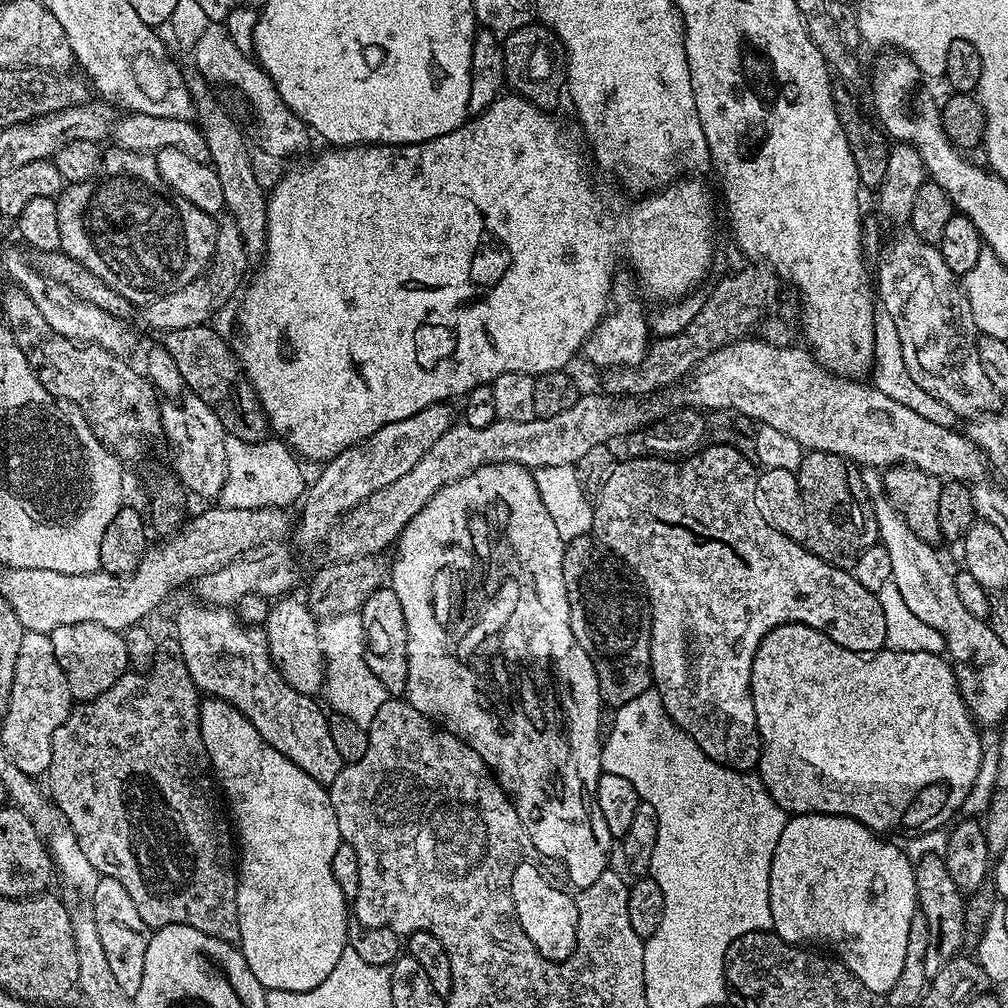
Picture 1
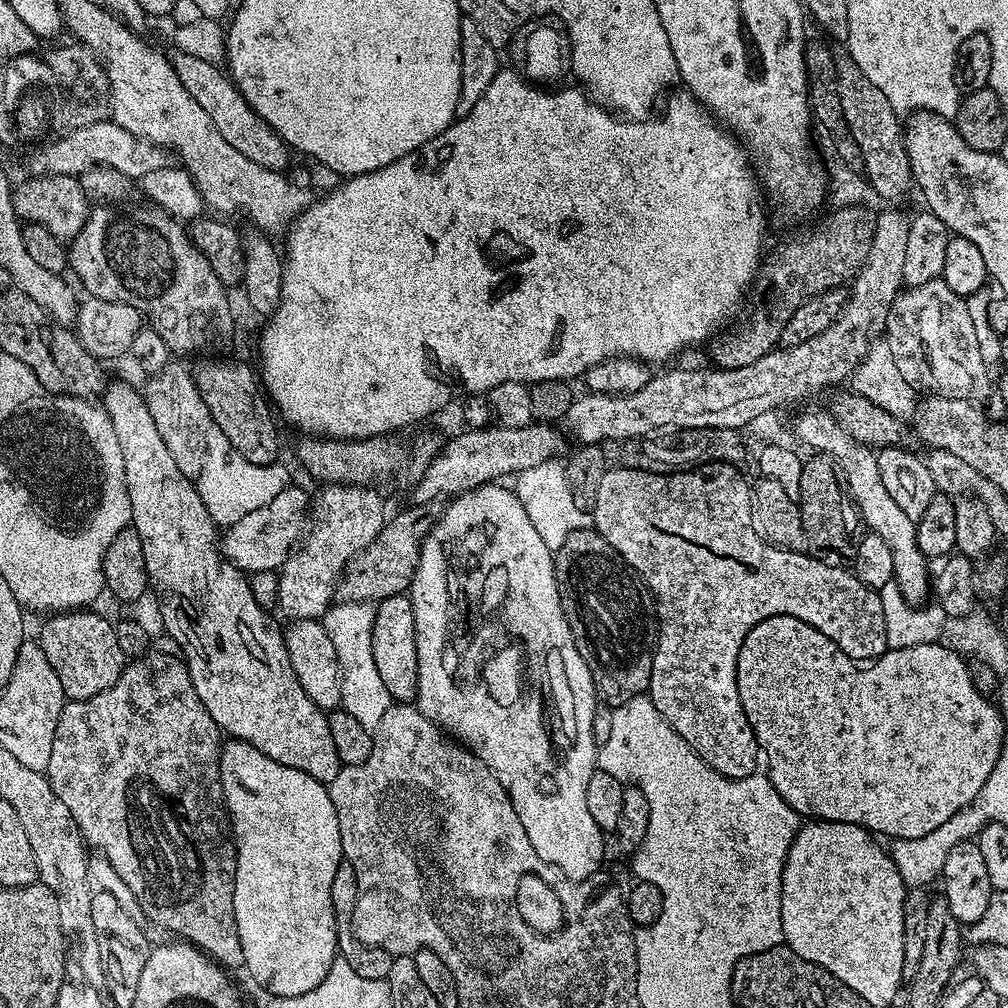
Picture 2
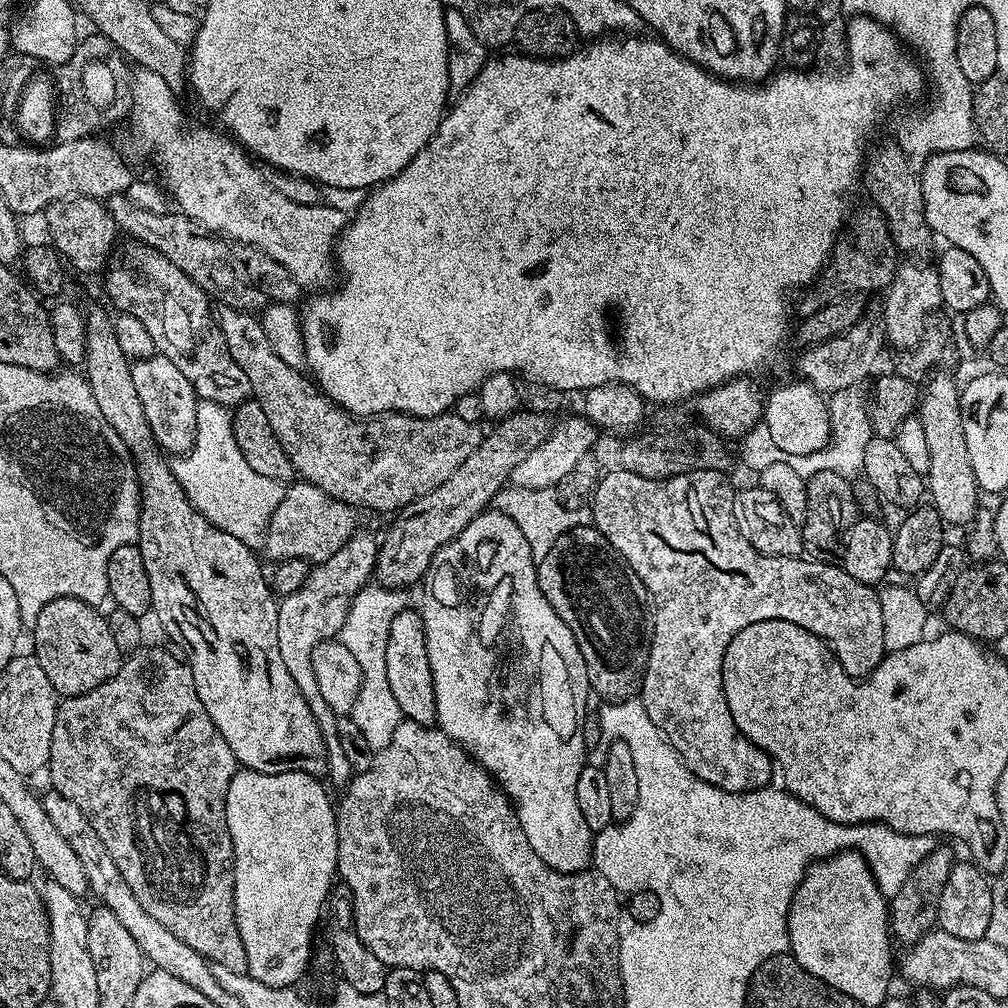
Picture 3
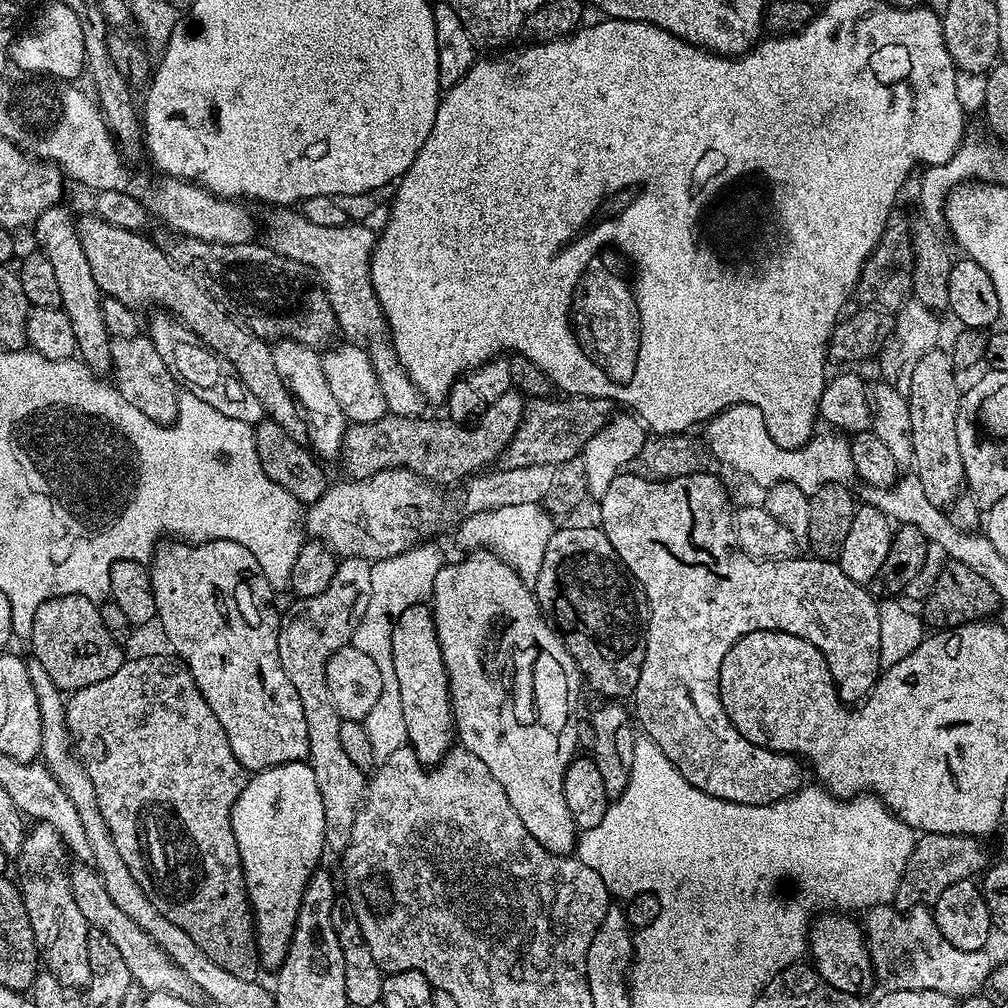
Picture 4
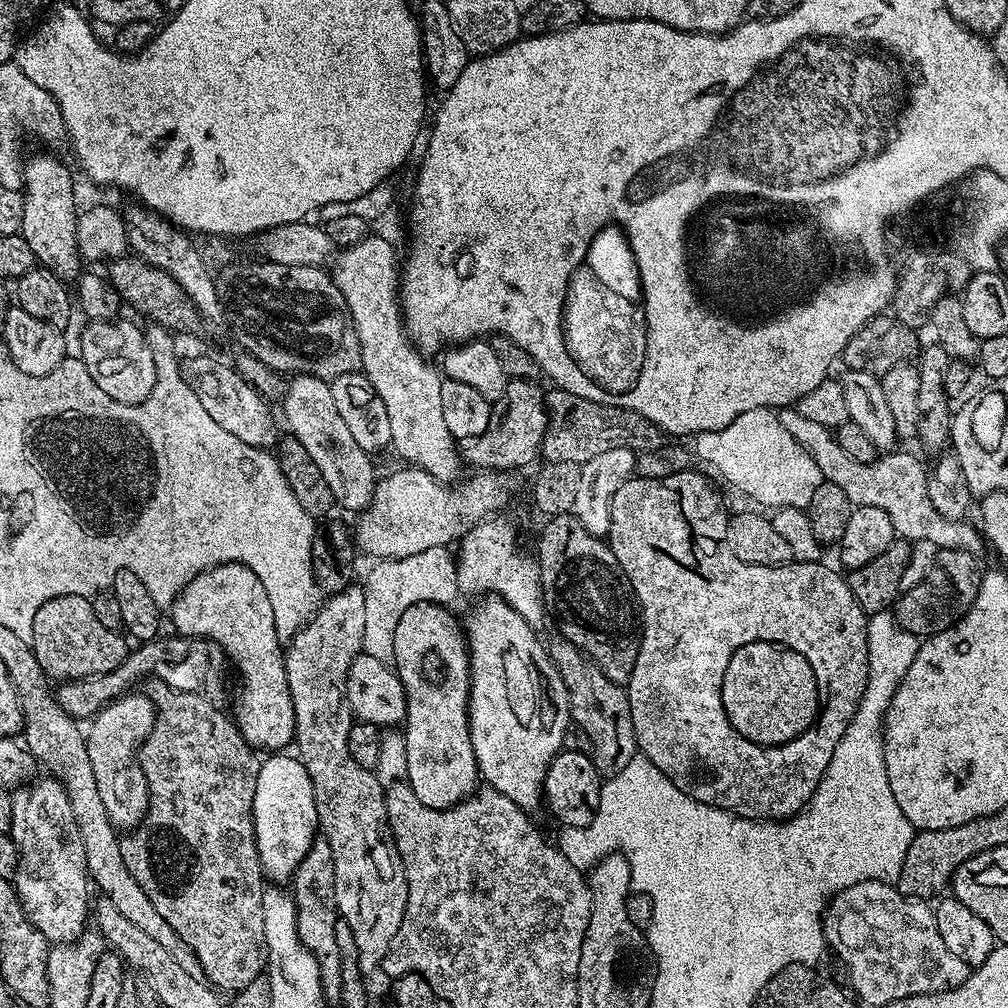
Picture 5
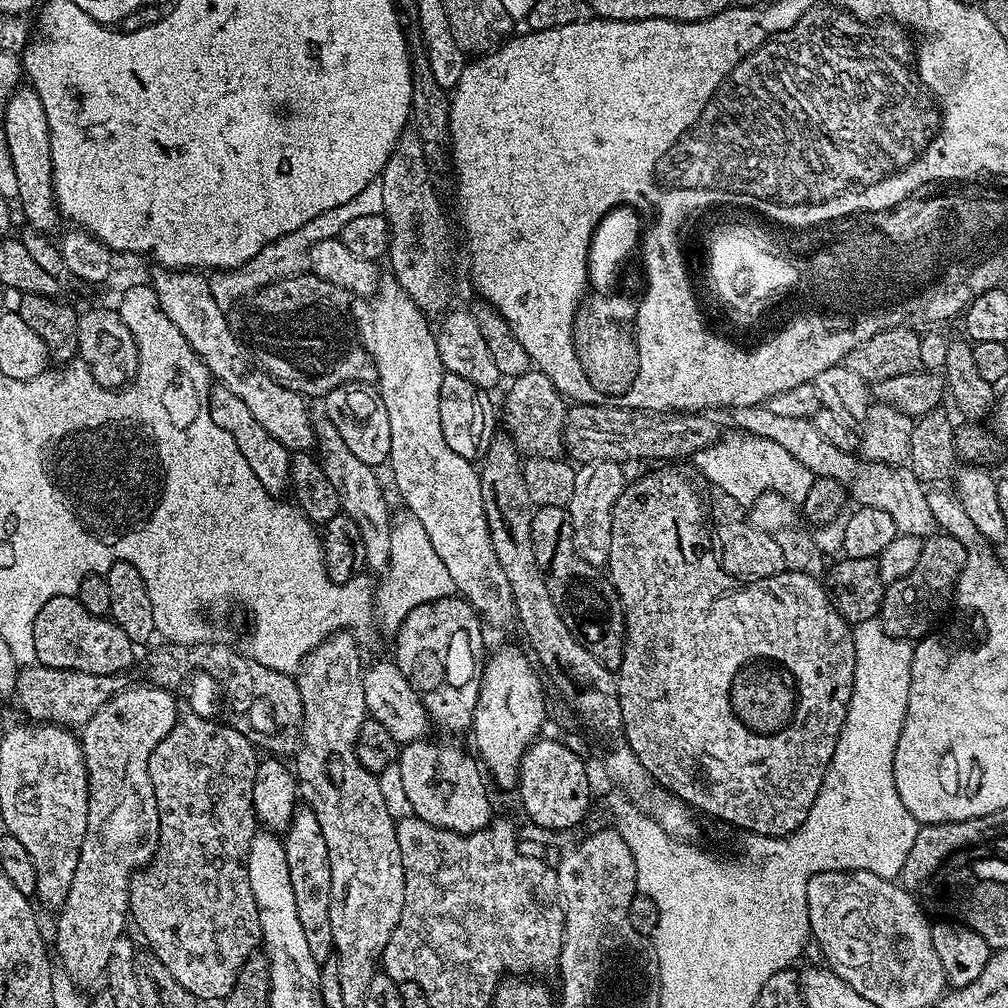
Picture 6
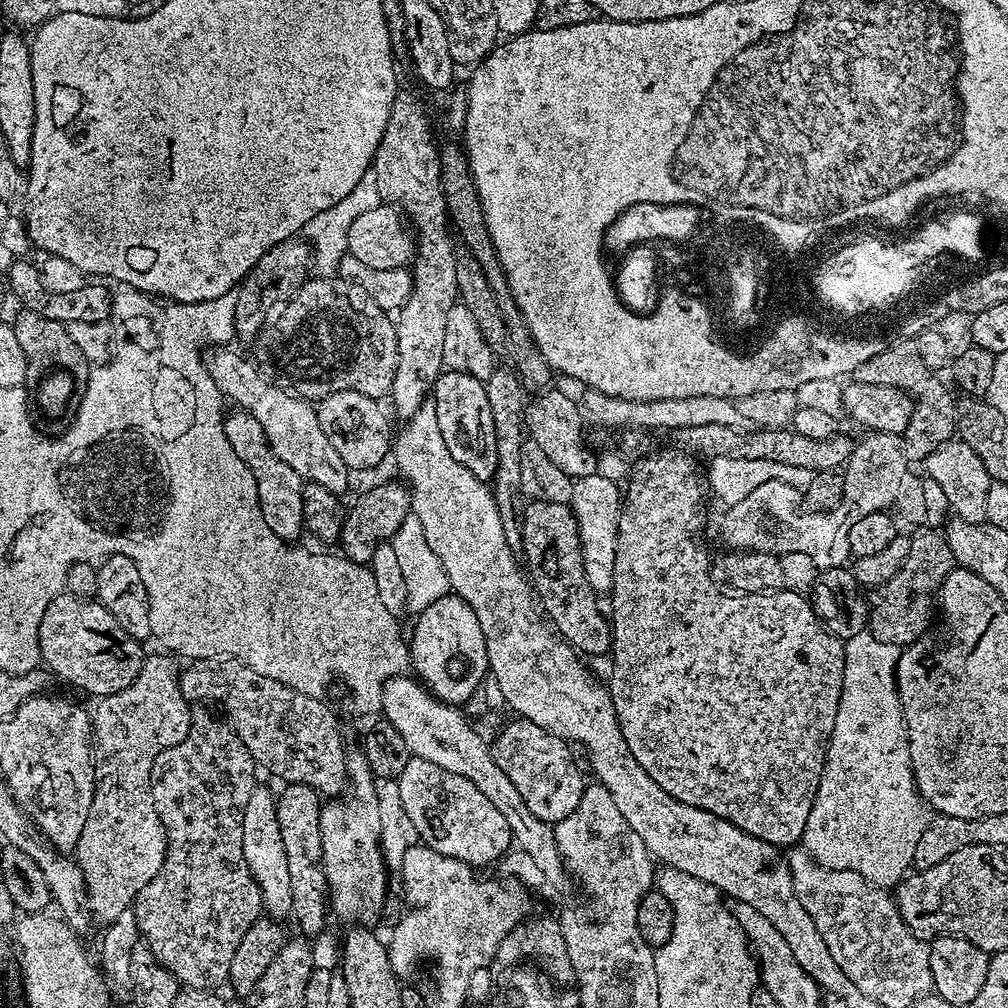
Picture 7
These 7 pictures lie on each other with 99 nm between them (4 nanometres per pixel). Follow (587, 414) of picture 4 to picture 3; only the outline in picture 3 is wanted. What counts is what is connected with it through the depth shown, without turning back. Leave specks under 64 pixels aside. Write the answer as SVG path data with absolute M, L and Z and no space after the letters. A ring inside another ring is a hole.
M521 410L499 421L493 428L496 429L485 435L478 450L474 450L458 470L454 470L449 480L405 506L393 519L397 520L389 526L384 541L381 539L378 544L374 580L379 587L408 590L415 580L416 583L423 581L436 551L443 544L449 544L473 518L495 501L526 454L546 439L550 424L536 412Z

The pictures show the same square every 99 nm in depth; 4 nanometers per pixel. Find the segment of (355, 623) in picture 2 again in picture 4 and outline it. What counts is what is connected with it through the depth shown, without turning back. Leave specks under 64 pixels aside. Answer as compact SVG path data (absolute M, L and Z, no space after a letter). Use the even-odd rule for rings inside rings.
M423 543L421 546L414 546L407 552L398 554L394 558L378 560L372 564L370 570L370 602L366 605L366 614L358 622L358 626L352 635L351 647L362 650L378 666L378 674L382 674L382 694L378 694L378 702L370 709L370 714L366 714L363 726L366 735L370 737L370 747L374 750L374 758L378 762L383 762L394 754L394 750L402 750L408 744L406 734L406 717L402 715L402 694L398 694L398 678L394 674L394 654L392 653L392 623L402 614L402 610L410 610L410 606L423 604L431 597L434 578L438 578L438 570L444 567L445 557L440 557L440 552L436 548L431 548L431 543Z

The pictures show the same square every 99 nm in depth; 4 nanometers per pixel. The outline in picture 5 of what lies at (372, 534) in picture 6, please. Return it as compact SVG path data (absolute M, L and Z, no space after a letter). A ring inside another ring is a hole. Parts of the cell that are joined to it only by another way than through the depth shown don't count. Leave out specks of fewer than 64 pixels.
M295 375L285 387L282 397L284 414L289 433L298 438L309 452L314 466L326 477L330 485L330 494L337 505L340 504L351 514L359 514L372 502L376 492L378 473L372 465L373 457L358 445L349 424L338 411L329 381L318 379L314 375Z

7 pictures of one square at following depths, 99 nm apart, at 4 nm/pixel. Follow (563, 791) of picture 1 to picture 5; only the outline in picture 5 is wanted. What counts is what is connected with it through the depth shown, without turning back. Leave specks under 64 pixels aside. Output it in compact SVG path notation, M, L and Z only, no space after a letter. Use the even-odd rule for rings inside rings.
M488 594L481 600L484 601L462 620L470 666L468 725L476 767L487 787L498 790L498 794L506 794L519 808L533 810L539 804L541 807L546 770L565 747L564 735L570 729L566 686L556 663L548 656L545 641L536 637L539 636L537 629L531 628L522 614L515 612L500 595Z

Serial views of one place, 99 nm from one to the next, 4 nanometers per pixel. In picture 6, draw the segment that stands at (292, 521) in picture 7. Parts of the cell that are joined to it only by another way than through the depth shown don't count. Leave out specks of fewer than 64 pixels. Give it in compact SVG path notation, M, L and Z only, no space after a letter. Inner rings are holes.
M217 383L209 391L208 409L210 418L214 418L216 425L228 436L234 438L238 450L242 450L242 458L246 458L246 462L250 462L250 468L254 470L254 474L262 482L264 489L273 494L287 493L290 488L288 471L292 461L289 449L284 448L282 442L278 442L270 434L266 434L266 430L262 430L262 426L256 421L254 414L250 414L246 402L242 402L242 398L238 398L238 394L234 394L234 390Z

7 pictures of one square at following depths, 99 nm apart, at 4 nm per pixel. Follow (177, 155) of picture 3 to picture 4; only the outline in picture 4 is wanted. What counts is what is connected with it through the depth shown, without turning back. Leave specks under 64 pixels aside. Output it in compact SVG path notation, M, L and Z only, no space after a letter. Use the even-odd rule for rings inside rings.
M276 210L272 216L272 234L270 246L279 256L289 256L295 264L306 266L312 271L312 275L319 280L325 292L330 298L330 306L336 315L336 323L341 333L345 332L347 339L356 343L359 348L367 352L376 371L378 382L382 386L384 401L388 412L393 416L419 417L420 412L426 407L426 401L420 391L414 386L414 382L408 376L408 371L400 364L396 352L392 348L392 337L388 330L388 322L384 319L384 311L376 297L376 291L372 285L372 248L376 245L377 233L371 232L364 222L349 222L342 226L314 226L299 211Z

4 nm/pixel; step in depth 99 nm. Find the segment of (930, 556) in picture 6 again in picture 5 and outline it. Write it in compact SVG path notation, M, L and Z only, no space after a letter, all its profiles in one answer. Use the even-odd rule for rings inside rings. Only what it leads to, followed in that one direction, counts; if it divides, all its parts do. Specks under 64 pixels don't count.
M942 548L937 551L934 566L930 566L930 574L922 578L914 587L901 591L895 605L896 621L910 634L927 638L946 630L965 616L978 594L981 569L976 569L977 557L970 552Z

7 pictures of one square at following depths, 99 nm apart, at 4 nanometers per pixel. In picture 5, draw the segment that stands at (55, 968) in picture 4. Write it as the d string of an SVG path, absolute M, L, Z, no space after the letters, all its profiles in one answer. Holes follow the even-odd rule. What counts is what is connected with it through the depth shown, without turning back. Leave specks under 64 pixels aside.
M55 778L40 779L33 779L27 786L17 787L12 792L10 835L18 850L18 870L14 887L26 918L48 940L49 945L71 944L86 931L84 922L87 916L88 919L90 916L90 877L86 866L86 850L82 846L82 834L76 825L76 816L72 813L70 802L66 798L64 785Z

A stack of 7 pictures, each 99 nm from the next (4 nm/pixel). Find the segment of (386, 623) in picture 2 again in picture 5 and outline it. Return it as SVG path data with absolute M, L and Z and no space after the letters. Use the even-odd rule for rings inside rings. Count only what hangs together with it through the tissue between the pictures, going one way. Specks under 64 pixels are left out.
M418 602L402 613L402 618L398 618L398 626L394 630L392 664L406 694L406 714L402 721L408 771L406 782L414 790L418 802L431 808L453 808L455 804L471 796L478 787L478 769L468 725L468 642L461 621L458 616L456 620L452 610L442 604Z

